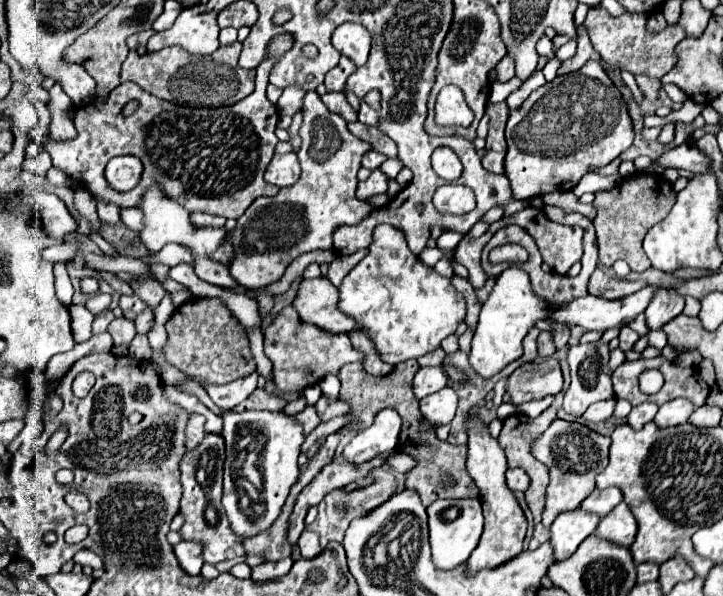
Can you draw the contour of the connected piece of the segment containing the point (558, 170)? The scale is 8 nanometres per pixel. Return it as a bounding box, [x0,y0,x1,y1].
[504,62,634,200]

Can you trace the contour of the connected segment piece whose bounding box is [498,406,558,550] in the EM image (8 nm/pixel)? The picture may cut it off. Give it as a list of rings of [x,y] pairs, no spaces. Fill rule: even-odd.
[[[552,406],[546,408],[546,410],[544,410],[538,418],[534,418],[534,420],[522,416],[522,414],[514,414],[514,416],[510,416],[510,418],[504,420],[504,428],[502,428],[500,436],[498,436],[498,442],[500,442],[500,446],[502,446],[502,450],[506,452],[506,458],[508,458],[508,466],[510,466],[510,468],[520,466],[520,468],[524,468],[524,470],[530,474],[530,478],[532,478],[532,486],[529,486],[528,490],[524,493],[527,506],[530,512],[532,512],[532,516],[534,516],[534,536],[532,536],[532,540],[530,540],[530,544],[528,544],[528,550],[534,550],[534,548],[538,548],[540,544],[544,544],[544,542],[550,540],[550,528],[544,528],[542,522],[540,522],[540,516],[542,516],[542,510],[544,510],[544,496],[546,496],[544,492],[546,492],[546,486],[548,486],[548,470],[546,470],[546,466],[544,466],[542,462],[538,462],[538,460],[530,454],[530,444],[532,444],[534,438],[538,438],[538,434],[542,434],[542,430],[548,428],[556,418],[558,418],[558,416],[556,416],[556,410],[554,410]]]

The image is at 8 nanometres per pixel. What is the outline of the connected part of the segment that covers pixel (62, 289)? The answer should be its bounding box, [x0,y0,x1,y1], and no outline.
[54,264,74,305]

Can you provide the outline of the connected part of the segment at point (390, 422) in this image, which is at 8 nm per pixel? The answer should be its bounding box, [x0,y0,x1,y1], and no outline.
[344,408,402,462]

